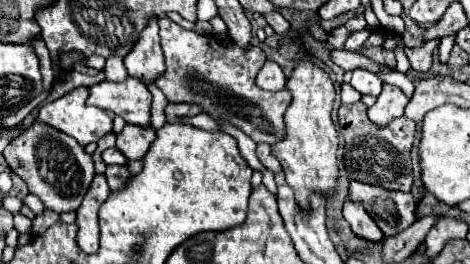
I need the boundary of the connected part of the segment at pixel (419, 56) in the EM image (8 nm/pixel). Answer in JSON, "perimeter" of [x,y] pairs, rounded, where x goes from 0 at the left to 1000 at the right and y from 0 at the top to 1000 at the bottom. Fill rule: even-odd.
{"perimeter":[[[904,170],[904,186],[900,178],[891,178],[891,186],[866,186],[862,178],[862,201],[866,201],[866,216],[870,216],[870,231],[874,231],[874,254],[883,261],[883,269],[913,269],[913,254],[917,254],[917,186],[909,186],[909,170]]]}

